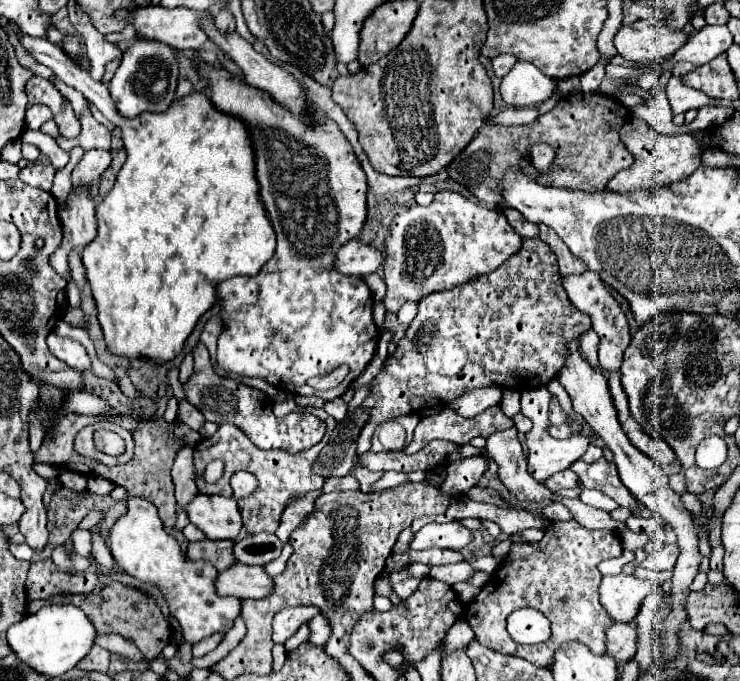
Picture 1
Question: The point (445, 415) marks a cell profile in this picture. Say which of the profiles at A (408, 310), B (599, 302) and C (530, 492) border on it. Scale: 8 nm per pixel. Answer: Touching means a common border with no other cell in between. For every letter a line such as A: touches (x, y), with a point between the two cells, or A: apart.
A: touches (415, 315)
B: touches (575, 305)
C: touches (500, 430)

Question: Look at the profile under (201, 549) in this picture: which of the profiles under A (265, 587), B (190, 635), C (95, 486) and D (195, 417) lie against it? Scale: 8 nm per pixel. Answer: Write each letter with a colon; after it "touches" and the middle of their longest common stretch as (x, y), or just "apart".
A: touches (228, 567)
B: touches (203, 559)
C: apart
D: apart

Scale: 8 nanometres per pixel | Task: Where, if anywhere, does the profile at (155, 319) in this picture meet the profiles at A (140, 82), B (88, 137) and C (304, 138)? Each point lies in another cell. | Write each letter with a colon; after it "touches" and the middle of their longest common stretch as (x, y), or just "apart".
A: touches (136, 115)
B: touches (74, 88)
C: touches (259, 195)

